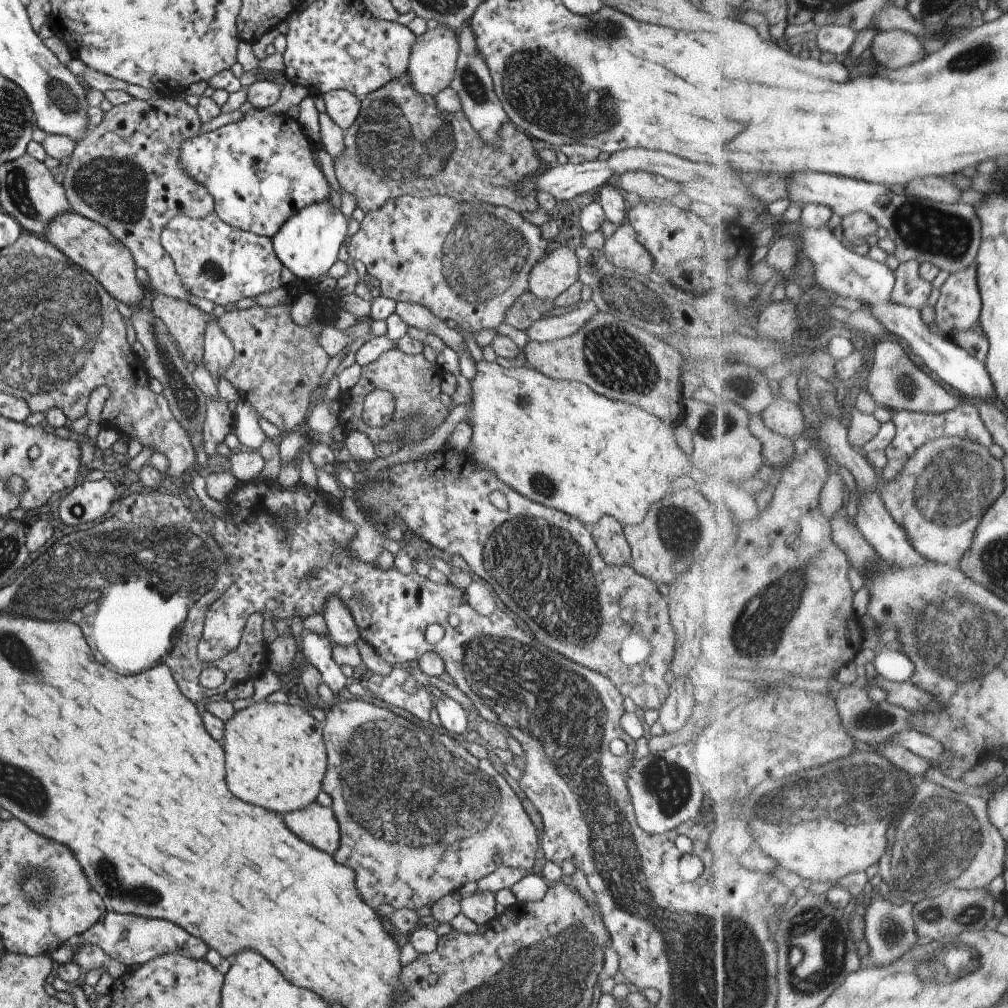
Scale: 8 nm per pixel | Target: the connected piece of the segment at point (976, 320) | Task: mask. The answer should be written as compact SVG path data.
M975 262L966 270L951 274L940 288L933 327L953 341L957 333L977 328L982 318L982 291L978 280L978 266L979 264Z

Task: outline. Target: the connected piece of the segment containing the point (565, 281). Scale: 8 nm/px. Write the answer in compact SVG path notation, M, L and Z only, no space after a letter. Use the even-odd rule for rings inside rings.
M563 242L560 248L541 258L528 275L527 292L537 299L554 300L578 278L574 253Z

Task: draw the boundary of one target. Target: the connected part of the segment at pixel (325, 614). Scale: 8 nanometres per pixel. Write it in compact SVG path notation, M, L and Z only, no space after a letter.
M327 596L323 604L322 617L325 621L326 632L334 646L351 646L359 638L359 630L353 622L343 600L337 596Z

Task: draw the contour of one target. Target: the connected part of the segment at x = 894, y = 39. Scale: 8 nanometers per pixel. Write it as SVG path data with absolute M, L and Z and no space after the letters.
M907 30L878 32L870 50L877 62L893 70L913 66L927 55L922 38Z

